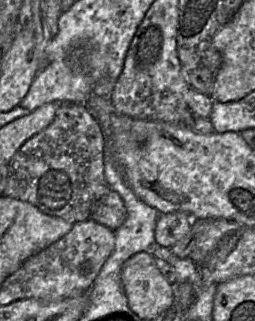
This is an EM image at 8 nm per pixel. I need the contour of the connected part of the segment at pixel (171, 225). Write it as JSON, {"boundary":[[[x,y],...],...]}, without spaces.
{"boundary":[[[185,212],[160,213],[155,227],[158,245],[171,248],[190,231],[193,218]]]}

